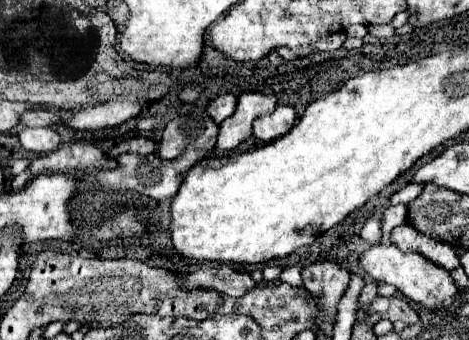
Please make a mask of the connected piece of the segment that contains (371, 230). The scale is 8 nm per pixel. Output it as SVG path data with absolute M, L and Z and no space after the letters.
M372 217L372 219L368 219L366 221L366 225L362 227L362 239L364 241L368 241L368 243L380 243L380 239L382 239L382 225L380 225L382 221L380 219L376 219L376 217Z

